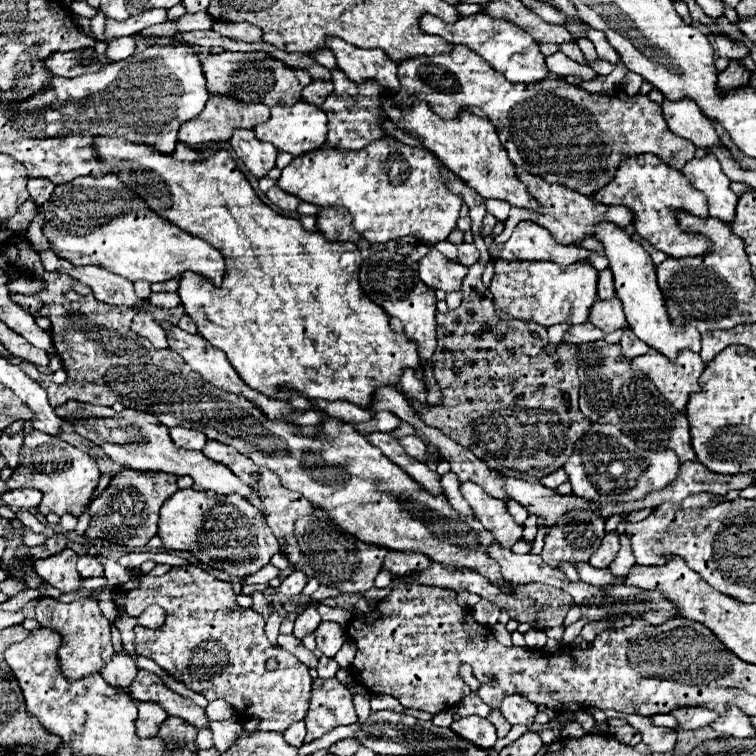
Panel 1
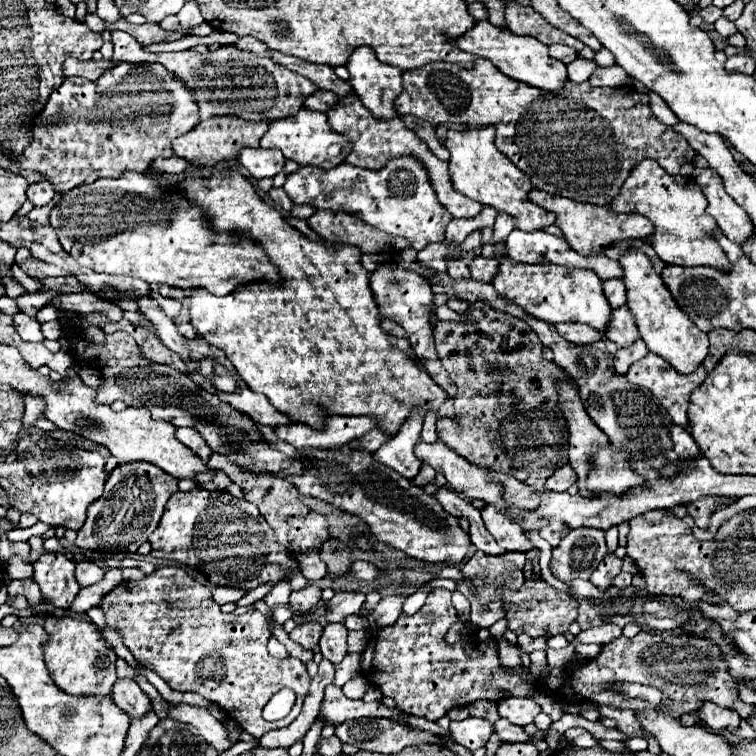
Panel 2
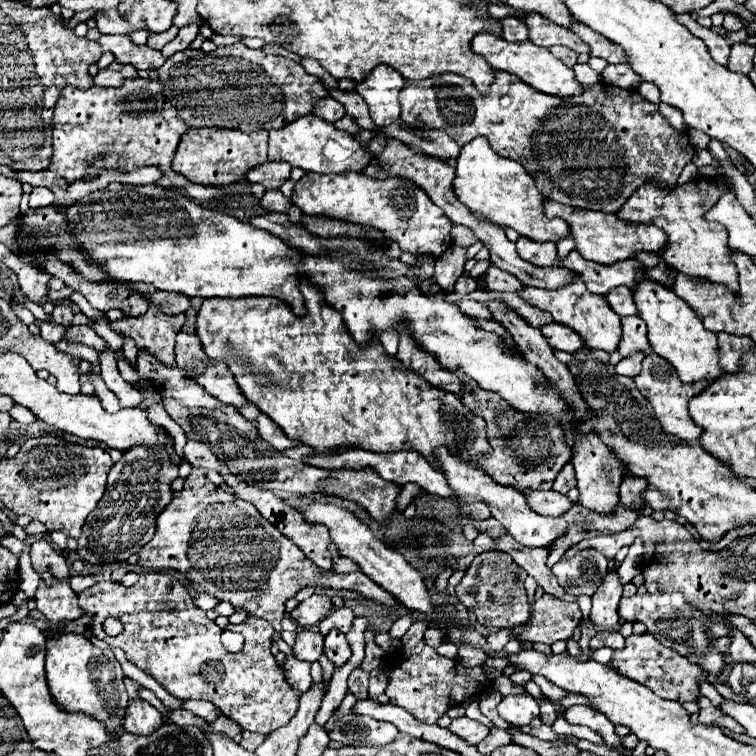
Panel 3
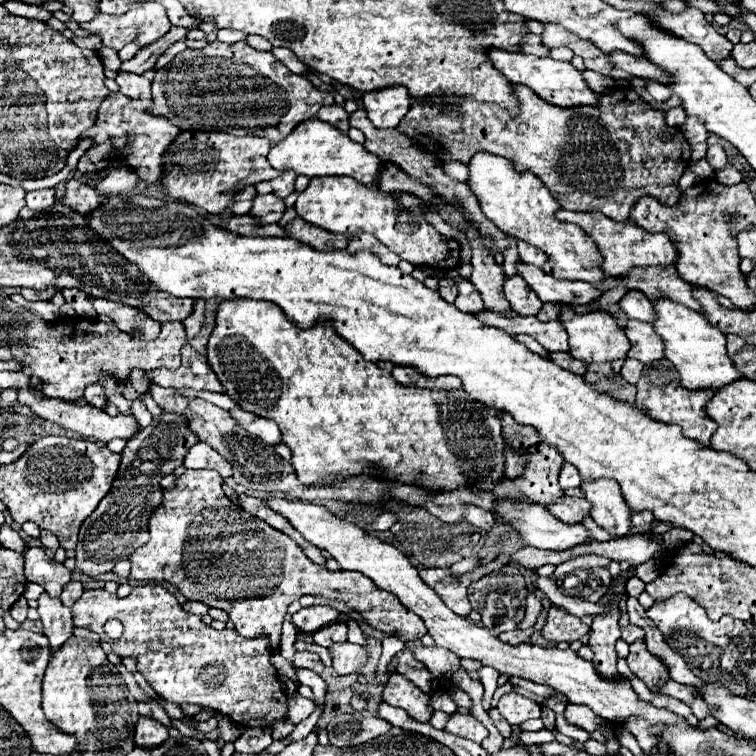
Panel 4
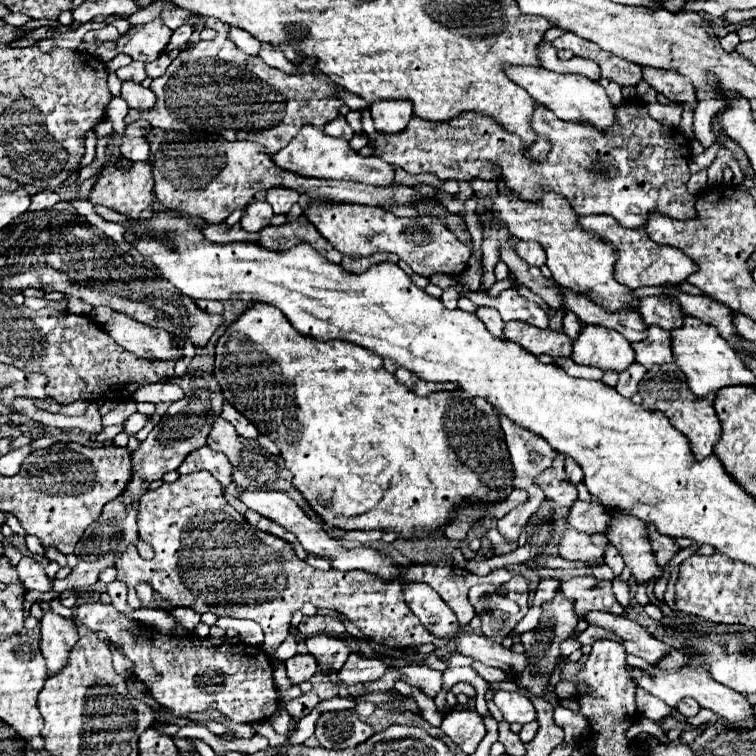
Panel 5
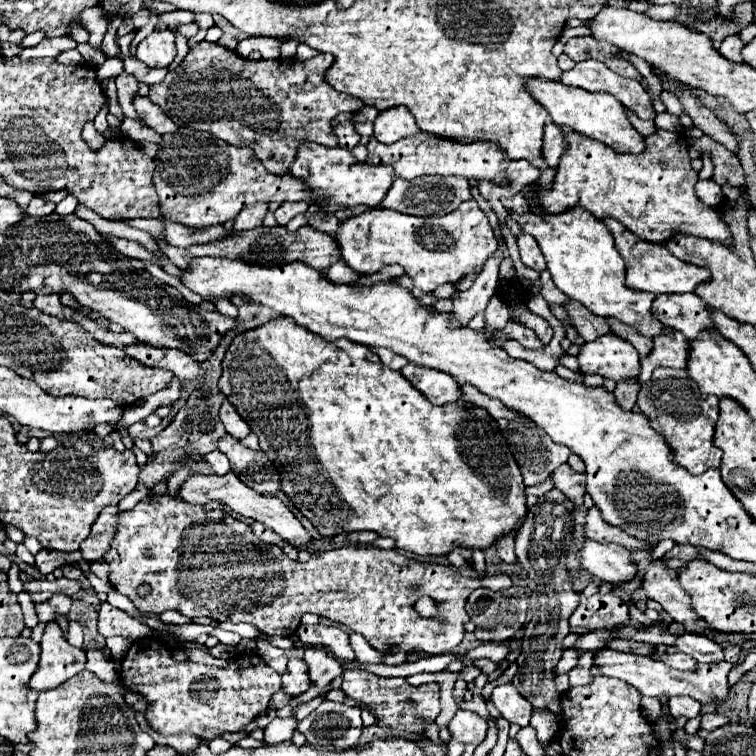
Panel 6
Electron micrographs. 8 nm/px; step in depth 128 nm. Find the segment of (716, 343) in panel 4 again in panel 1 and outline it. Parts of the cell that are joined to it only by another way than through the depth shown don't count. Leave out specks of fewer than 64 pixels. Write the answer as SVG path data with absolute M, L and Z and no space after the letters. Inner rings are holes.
M598 224L596 238L604 244L604 252L606 252L606 258L610 260L610 270L614 274L616 296L624 304L626 320L632 332L650 348L660 350L660 354L664 354L668 360L676 360L678 352L682 350L700 352L700 332L690 326L672 324L664 304L664 296L656 282L656 266L652 264L652 258L648 256L648 252L638 242L634 242L626 230L616 228L616 224Z

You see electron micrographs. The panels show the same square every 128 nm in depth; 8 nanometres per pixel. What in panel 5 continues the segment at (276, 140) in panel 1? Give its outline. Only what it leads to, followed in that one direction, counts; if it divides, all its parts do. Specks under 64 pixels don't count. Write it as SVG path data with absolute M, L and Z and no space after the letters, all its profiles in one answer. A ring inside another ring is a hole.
M304 126L292 138L292 142L274 156L274 164L308 178L330 178L330 180L352 180L370 186L390 186L394 182L394 168L378 156L360 156L346 140L326 136L320 128Z

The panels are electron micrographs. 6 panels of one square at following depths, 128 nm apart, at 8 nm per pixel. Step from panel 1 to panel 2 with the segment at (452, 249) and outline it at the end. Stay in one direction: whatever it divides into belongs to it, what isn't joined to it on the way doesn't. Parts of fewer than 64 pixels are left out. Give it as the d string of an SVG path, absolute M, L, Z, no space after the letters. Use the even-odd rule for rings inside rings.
M450 260L450 264L448 264L448 274L450 274L450 278L454 278L454 280L470 278L468 266L466 266L462 260Z

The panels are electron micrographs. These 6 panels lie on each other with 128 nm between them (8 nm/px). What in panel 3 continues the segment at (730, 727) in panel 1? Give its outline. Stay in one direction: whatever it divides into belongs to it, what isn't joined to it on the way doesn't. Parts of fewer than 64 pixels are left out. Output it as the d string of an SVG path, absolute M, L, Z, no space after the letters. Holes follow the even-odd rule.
M698 694L696 702L698 702L698 706L700 706L700 722L702 722L702 724L714 724L716 718L722 716L722 712L720 712L716 706L712 706L712 702L710 702L706 696Z

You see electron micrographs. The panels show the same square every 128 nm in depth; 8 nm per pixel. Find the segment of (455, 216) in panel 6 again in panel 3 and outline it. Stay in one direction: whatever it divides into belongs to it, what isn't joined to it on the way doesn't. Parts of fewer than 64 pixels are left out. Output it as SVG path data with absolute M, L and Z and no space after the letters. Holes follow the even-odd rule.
M356 172L328 176L306 174L300 182L296 182L292 204L308 216L326 216L380 230L386 238L398 242L402 252L410 252L414 256L428 254L438 258L452 246L452 222L410 180L372 180L366 174Z

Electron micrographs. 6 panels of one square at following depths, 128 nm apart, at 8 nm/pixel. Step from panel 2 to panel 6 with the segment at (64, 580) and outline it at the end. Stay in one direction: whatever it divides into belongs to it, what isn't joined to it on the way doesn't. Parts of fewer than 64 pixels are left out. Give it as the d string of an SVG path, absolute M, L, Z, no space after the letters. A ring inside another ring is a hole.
M50 622L46 626L40 646L42 646L42 652L40 652L38 670L36 674L32 674L32 680L30 680L32 690L36 692L52 690L64 684L74 674L84 670L86 652L68 644L56 622Z

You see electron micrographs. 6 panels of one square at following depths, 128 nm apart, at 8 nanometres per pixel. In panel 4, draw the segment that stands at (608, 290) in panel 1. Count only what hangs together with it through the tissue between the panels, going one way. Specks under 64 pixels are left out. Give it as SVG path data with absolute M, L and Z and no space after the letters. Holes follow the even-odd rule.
M630 290L618 304L628 318L642 320L642 322L656 320L656 312L652 312L652 302L638 290Z

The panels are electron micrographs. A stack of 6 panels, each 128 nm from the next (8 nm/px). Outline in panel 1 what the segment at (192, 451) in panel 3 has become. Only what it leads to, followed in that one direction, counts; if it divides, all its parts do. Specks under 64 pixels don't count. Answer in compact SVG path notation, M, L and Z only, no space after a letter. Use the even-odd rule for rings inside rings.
M184 426L170 428L170 436L178 446L190 448L190 450L202 450L208 440L200 430L192 430L192 428L184 428Z

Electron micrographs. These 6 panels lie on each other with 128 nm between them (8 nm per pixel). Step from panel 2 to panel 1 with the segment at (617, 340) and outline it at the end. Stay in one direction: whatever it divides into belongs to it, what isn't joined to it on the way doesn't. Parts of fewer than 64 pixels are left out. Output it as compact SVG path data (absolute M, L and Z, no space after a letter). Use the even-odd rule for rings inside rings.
M618 298L598 300L592 306L590 322L604 332L614 332L614 330L628 328L628 322L626 322L626 316L624 316L624 310L622 310L622 304L620 304Z

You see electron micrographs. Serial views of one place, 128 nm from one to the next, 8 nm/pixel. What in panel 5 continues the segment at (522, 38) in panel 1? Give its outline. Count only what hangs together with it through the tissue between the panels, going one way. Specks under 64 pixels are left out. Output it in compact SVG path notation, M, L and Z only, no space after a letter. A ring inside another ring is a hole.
M506 66L504 70L508 78L522 86L538 104L552 110L560 120L590 122L590 126L594 126L596 130L608 130L612 128L612 124L616 124L614 104L598 82L592 82L578 74L556 74L552 70L532 66Z

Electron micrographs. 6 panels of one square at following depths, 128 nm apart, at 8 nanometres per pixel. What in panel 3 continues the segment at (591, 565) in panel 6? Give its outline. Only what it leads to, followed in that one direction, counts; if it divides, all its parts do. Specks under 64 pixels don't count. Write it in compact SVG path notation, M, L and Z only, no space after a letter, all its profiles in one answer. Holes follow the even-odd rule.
M446 448L436 450L436 462L444 470L444 476L448 484L454 488L454 492L466 500L466 502L484 502L492 510L492 518L496 518L520 544L526 548L550 548L554 540L564 536L566 524L562 518L550 518L550 516L540 516L532 508L528 508L528 502L524 500L522 492L516 492L514 488L496 484L486 472L480 472L480 468L470 468L456 456L452 456Z

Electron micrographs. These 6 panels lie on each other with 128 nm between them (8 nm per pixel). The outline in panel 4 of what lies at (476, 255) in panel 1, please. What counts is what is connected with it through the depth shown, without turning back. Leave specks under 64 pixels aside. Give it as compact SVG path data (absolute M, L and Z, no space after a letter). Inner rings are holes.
M512 276L506 278L504 282L504 296L512 304L512 310L518 312L518 316L536 316L542 308L540 298L528 284L524 284L522 276Z

